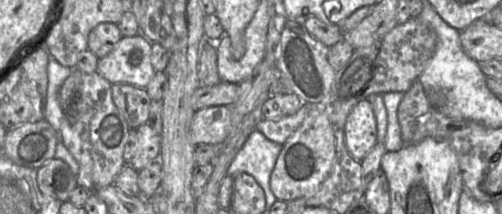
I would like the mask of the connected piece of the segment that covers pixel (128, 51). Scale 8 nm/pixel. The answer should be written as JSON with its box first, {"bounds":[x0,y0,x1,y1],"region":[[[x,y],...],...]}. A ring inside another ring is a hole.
{"bounds":[96,33,154,88],"region":[[[141,33],[122,37],[104,57],[99,58],[96,72],[111,84],[130,84],[146,88],[154,69],[151,63],[151,44]]]}

